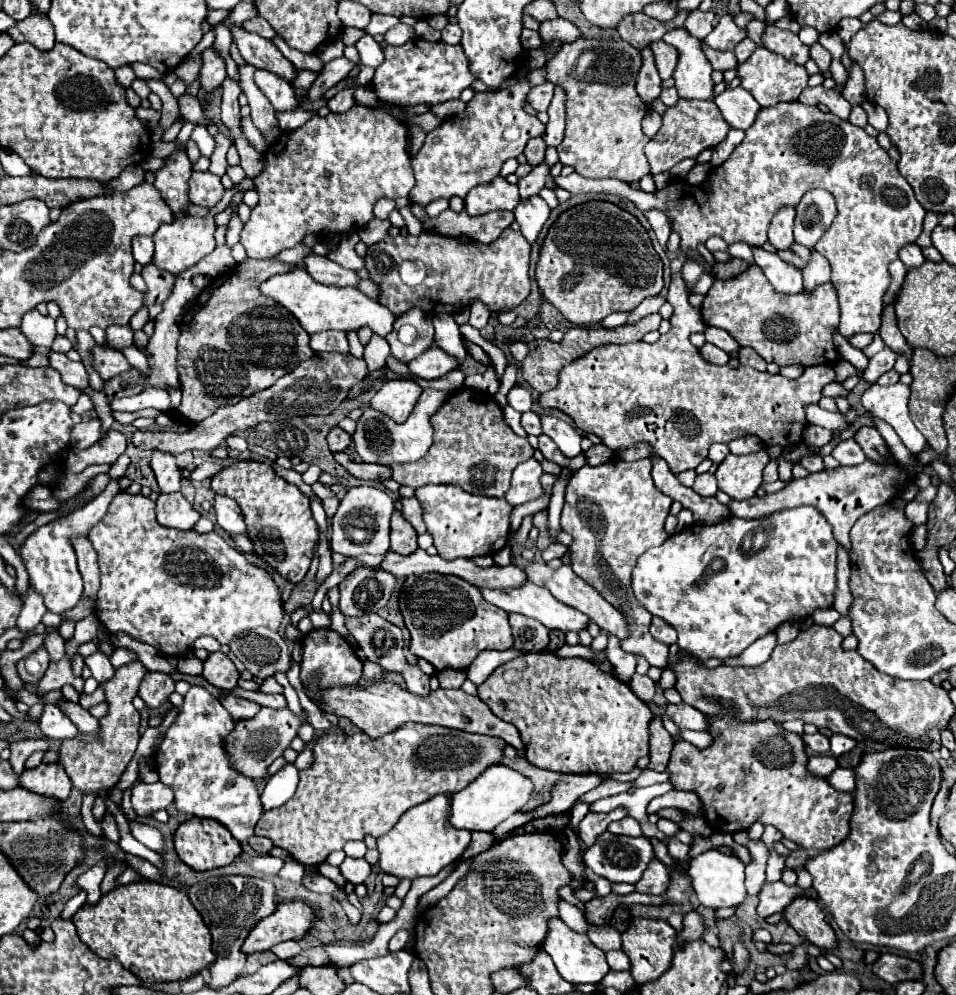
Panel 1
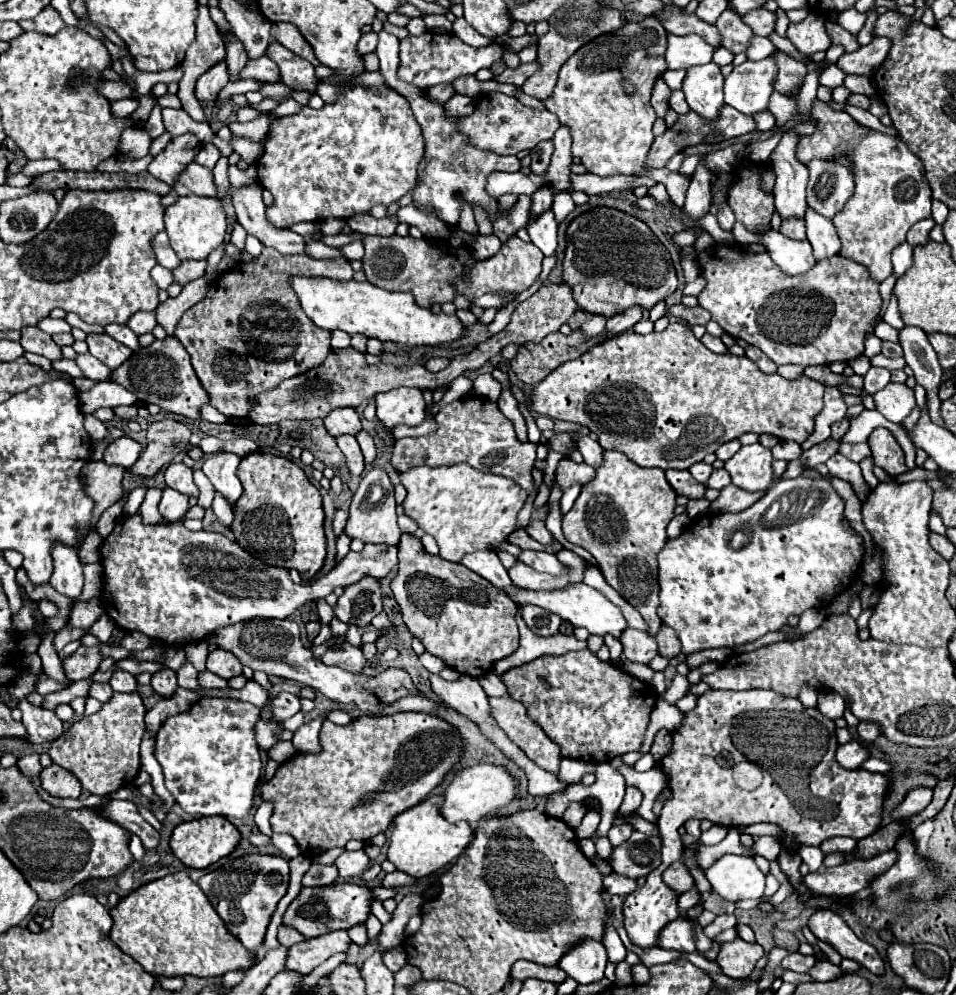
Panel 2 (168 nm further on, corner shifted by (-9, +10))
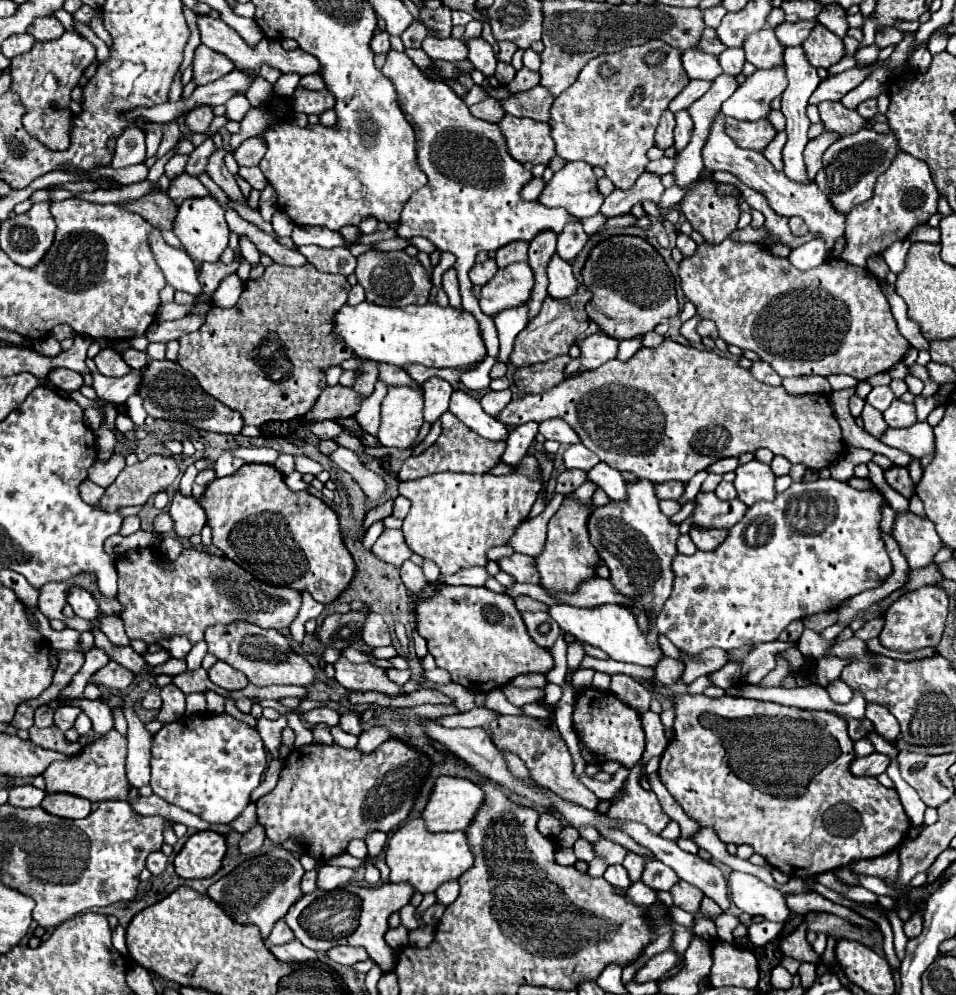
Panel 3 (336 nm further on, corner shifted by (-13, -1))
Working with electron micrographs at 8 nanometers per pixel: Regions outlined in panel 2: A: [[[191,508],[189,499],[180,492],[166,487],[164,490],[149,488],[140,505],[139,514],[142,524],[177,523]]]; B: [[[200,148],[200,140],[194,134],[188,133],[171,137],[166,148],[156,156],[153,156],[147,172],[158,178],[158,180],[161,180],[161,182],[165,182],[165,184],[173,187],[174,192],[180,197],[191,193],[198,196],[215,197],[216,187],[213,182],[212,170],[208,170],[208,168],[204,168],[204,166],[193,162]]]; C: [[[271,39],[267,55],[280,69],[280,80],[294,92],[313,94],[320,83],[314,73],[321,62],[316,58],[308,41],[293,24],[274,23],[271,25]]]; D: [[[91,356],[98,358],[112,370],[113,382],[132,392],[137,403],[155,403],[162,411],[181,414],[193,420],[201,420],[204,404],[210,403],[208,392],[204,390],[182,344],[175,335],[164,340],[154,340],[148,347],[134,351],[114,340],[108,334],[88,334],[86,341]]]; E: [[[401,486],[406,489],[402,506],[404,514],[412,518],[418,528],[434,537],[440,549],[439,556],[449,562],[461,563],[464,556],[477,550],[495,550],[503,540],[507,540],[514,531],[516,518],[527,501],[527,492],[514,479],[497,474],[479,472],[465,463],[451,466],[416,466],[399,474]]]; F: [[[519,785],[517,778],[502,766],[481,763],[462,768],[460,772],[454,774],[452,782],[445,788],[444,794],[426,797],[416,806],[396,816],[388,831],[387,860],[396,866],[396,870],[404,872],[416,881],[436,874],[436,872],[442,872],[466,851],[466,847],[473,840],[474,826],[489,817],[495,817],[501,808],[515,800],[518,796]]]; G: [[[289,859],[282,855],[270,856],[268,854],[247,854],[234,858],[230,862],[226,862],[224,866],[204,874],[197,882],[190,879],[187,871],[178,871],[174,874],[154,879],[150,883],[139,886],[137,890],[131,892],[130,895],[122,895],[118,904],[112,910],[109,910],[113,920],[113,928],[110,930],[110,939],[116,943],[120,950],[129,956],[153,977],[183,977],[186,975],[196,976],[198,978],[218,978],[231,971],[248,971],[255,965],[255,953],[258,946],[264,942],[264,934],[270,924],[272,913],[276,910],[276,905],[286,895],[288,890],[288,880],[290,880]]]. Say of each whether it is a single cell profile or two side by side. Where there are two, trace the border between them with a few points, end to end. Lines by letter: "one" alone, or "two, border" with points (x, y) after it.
A: two, border (163, 490), (157, 503), (157, 509), (170, 522)
B: two, border (192, 162), (175, 178), (173, 186)
C: two, border (272, 40), (281, 43), (293, 53), (307, 59), (314, 66)
D: two, border (135, 351), (123, 362), (112, 371)
E: one
F: two, border (442, 795), (438, 811), (449, 821), (464, 820), (473, 826)
G: two, border (197, 882), (197, 885), (224, 925), (248, 950), (254, 953)

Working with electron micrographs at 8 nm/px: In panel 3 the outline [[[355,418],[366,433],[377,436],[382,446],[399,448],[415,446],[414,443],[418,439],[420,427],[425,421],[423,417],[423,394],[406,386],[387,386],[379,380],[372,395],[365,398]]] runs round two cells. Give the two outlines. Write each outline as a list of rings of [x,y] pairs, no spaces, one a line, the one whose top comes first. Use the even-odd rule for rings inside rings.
[[[382,381],[375,385],[374,392],[365,398],[360,410],[356,413],[355,418],[362,429],[370,435],[377,436],[381,421],[381,404],[386,397],[388,386]]]
[[[388,386],[381,404],[381,421],[377,433],[382,446],[415,446],[424,421],[421,392],[406,386]]]

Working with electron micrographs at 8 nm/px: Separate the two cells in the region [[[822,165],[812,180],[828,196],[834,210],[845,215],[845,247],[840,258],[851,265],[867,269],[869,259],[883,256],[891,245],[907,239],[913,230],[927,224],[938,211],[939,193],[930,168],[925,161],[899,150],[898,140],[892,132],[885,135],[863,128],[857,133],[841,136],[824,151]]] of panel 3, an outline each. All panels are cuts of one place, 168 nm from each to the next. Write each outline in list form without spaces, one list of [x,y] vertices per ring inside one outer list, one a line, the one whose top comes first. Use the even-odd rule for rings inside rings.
[[[863,128],[857,133],[841,136],[824,151],[823,166],[812,180],[828,196],[834,210],[845,215],[874,195],[877,177],[888,170],[898,150],[898,140],[892,132],[885,135]]]
[[[898,150],[888,170],[877,177],[874,195],[845,214],[845,247],[840,258],[867,269],[869,259],[883,256],[891,245],[907,239],[919,225],[927,224],[938,211],[938,200],[939,193],[927,163]]]

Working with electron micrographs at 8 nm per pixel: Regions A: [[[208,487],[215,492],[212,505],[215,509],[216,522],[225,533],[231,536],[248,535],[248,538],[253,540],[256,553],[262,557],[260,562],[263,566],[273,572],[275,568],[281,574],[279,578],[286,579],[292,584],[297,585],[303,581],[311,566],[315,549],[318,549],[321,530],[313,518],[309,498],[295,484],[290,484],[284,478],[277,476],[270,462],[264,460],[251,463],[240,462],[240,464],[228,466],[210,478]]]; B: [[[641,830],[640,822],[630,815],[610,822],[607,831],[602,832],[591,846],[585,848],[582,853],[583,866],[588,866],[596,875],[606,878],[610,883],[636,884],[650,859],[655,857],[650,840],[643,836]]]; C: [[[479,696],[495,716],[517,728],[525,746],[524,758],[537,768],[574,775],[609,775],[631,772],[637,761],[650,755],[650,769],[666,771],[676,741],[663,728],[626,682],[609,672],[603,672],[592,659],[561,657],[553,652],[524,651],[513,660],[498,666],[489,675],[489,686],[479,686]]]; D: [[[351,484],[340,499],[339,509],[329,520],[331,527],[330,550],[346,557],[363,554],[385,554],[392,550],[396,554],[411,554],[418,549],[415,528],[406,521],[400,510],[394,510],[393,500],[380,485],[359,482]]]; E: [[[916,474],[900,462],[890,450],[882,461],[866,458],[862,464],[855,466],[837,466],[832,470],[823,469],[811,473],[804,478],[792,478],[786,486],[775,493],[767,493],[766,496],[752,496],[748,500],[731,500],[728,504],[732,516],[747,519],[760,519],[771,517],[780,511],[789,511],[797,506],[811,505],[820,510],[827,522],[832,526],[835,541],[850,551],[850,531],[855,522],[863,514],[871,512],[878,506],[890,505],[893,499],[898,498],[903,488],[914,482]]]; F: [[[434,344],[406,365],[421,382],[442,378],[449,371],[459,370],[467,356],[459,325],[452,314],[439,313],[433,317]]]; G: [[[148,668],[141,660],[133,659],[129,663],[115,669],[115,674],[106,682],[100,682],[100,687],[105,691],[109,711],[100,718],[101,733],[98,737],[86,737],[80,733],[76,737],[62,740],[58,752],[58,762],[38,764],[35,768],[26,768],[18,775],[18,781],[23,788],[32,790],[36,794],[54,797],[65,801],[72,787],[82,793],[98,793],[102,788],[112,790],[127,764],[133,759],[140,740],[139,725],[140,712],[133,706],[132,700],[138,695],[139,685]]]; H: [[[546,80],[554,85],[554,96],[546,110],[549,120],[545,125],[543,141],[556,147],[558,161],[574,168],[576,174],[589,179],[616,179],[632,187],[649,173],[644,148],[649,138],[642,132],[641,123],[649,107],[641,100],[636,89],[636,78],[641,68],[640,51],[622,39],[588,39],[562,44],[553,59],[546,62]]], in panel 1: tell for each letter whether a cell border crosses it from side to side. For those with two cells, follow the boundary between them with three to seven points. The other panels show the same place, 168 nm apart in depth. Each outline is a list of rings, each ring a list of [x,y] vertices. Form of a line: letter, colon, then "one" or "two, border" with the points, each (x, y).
A: two, border (215, 495), (228, 495), (240, 507), (247, 534)
B: two, border (607, 831), (629, 836), (642, 835)
C: two, border (654, 717), (649, 729), (650, 754)
D: two, border (394, 510), (389, 518), (390, 548)
E: one
F: two, border (434, 343), (451, 355), (454, 355), (460, 362)
G: two, border (57, 762), (63, 767), (72, 786)
H: two, border (554, 85), (558, 83), (565, 93), (565, 127), (561, 141), (556, 147)

